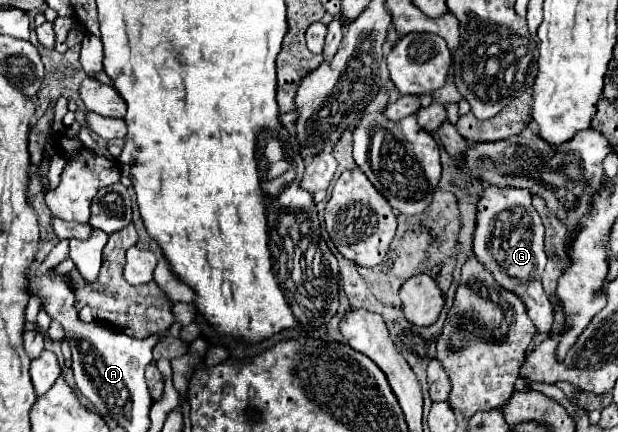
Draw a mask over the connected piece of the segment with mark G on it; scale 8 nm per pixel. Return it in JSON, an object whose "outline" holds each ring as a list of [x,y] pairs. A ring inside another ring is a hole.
{"outline":[[[486,186],[476,210],[472,246],[474,254],[482,260],[482,264],[486,264],[486,268],[490,268],[498,284],[502,284],[502,288],[510,288],[524,300],[528,316],[536,324],[538,332],[548,334],[552,328],[554,310],[542,288],[542,272],[546,266],[544,226],[532,206],[530,192],[526,192],[526,188],[512,186]]]}

